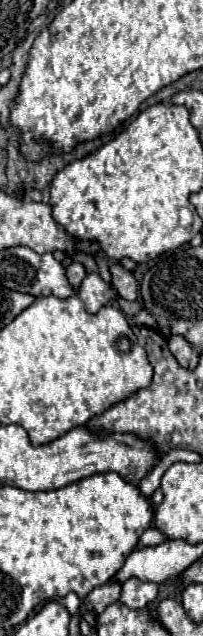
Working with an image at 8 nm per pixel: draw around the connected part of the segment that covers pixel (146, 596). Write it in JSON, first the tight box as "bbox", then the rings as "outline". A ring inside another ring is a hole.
{"bbox":[120,578,158,610],"outline":[[[130,578],[122,584],[120,602],[132,610],[146,608],[158,596],[158,586],[152,582],[140,582],[138,578]]]}

